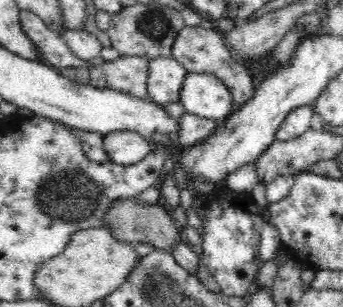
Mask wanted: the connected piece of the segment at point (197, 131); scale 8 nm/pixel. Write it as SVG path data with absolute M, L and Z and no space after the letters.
M186 112L180 120L178 120L178 144L184 146L186 150L202 144L204 140L208 140L214 130L218 128L220 122L212 120L212 118L202 118L196 114Z

